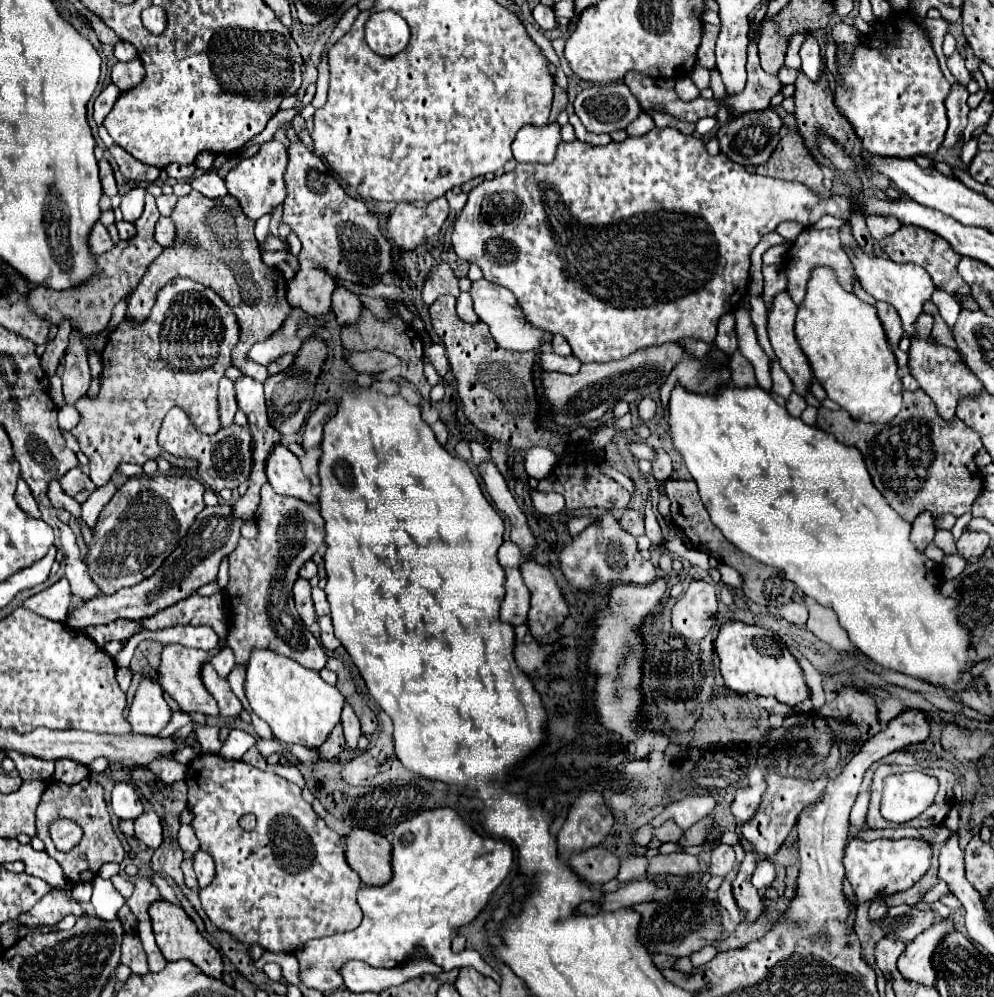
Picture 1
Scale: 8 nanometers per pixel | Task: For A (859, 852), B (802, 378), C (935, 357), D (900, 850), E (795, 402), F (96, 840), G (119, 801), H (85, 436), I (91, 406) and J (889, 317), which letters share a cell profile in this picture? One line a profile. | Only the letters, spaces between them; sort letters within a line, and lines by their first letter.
A D
B
C
E
F
G
H I
J

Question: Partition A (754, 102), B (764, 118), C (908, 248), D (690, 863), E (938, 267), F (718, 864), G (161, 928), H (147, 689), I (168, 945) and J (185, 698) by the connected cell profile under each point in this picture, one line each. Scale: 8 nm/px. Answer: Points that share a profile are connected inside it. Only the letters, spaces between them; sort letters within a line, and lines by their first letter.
A
B
C E
D
F
G I
H
J

